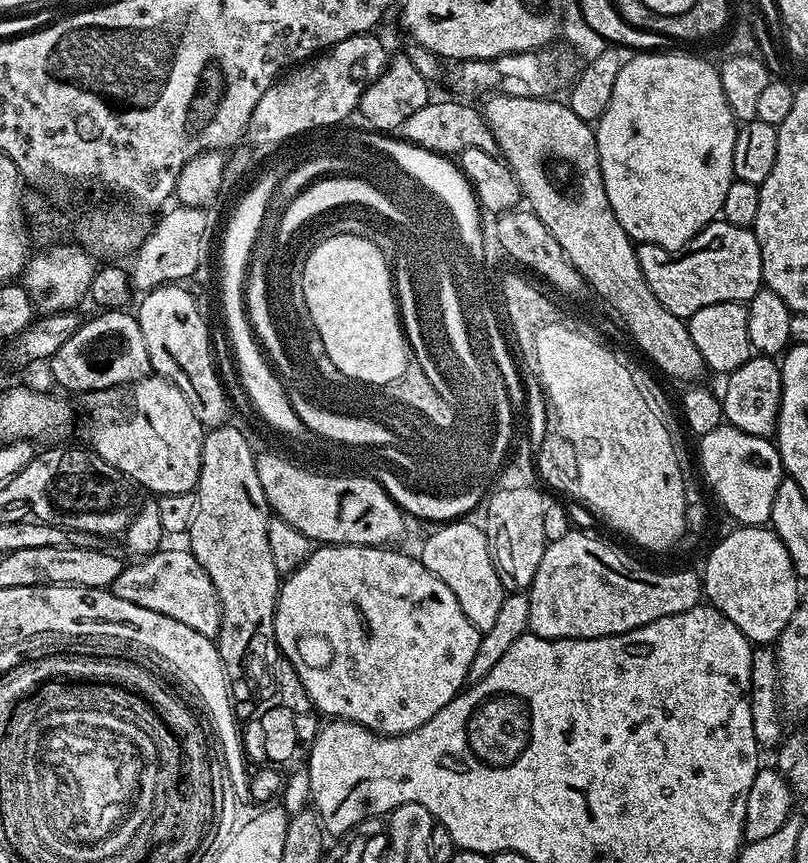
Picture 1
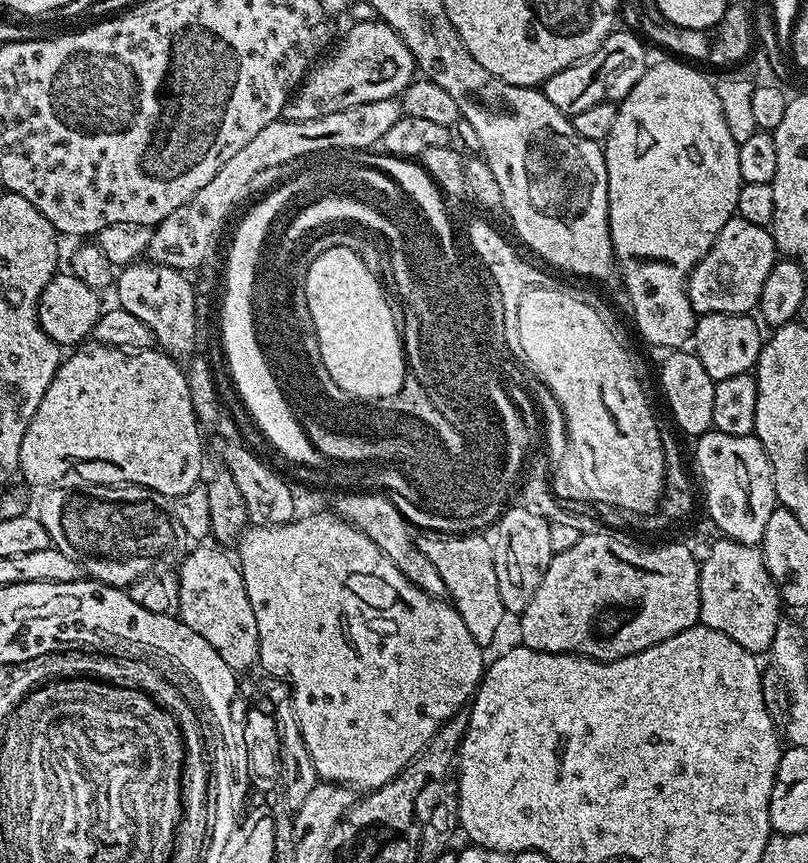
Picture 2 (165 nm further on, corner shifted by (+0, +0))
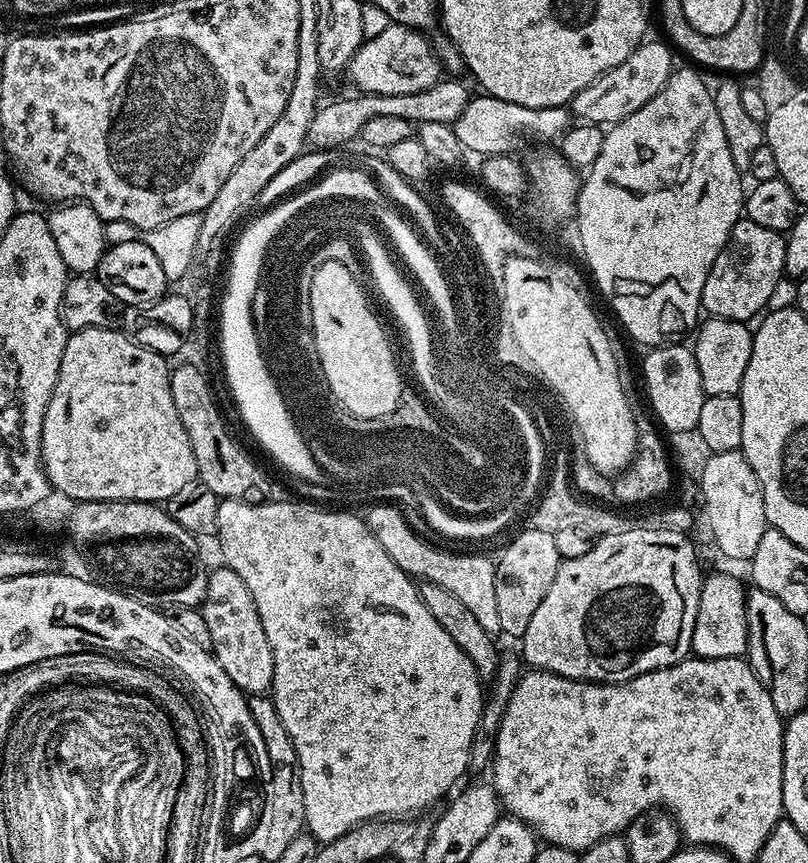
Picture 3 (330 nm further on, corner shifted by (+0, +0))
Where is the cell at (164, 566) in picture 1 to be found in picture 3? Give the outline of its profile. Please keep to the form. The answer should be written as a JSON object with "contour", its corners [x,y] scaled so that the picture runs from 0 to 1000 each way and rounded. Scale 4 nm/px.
{"contour":[[[280,656],[261,659],[255,674],[255,688],[250,708],[255,727],[260,730],[260,752],[264,760],[280,776],[286,789],[303,804],[327,804],[335,798],[339,786],[339,758],[334,744],[329,744],[329,730],[324,730],[324,716],[319,716],[319,702],[314,702],[314,688],[304,684],[304,674]]]}

